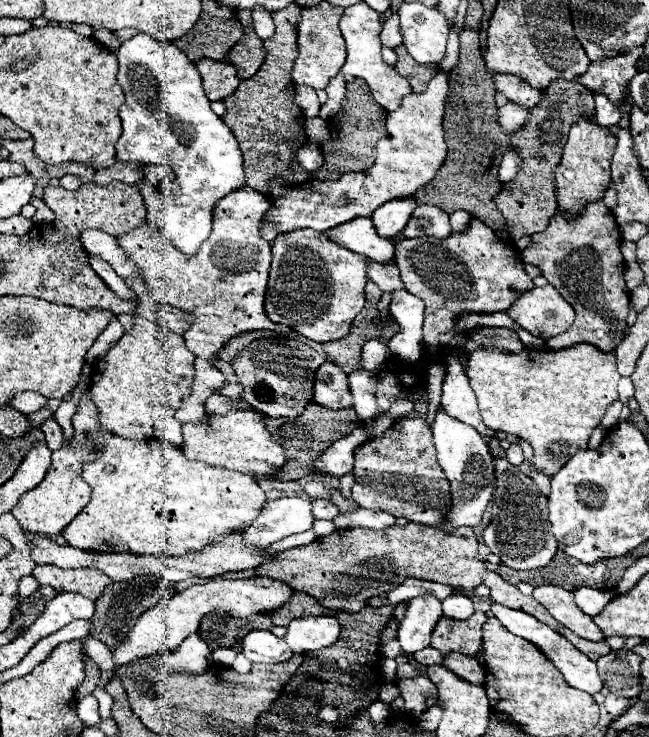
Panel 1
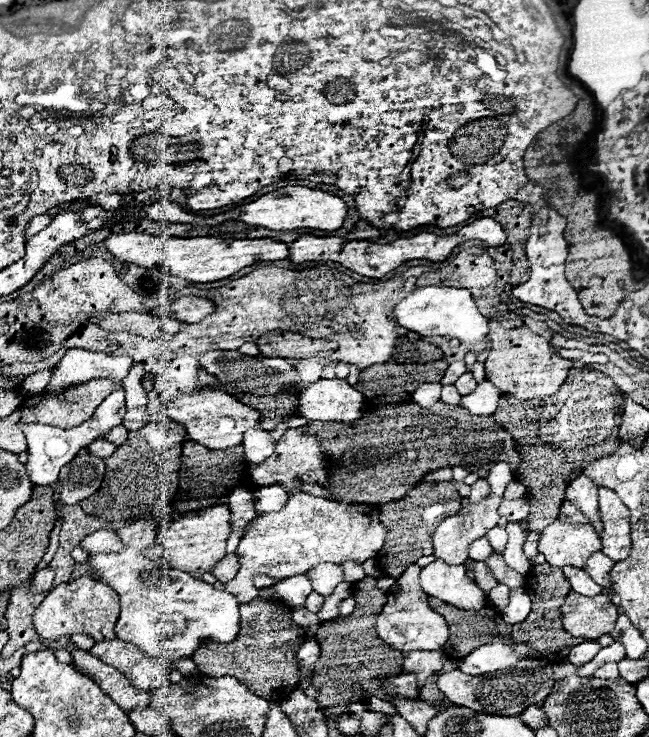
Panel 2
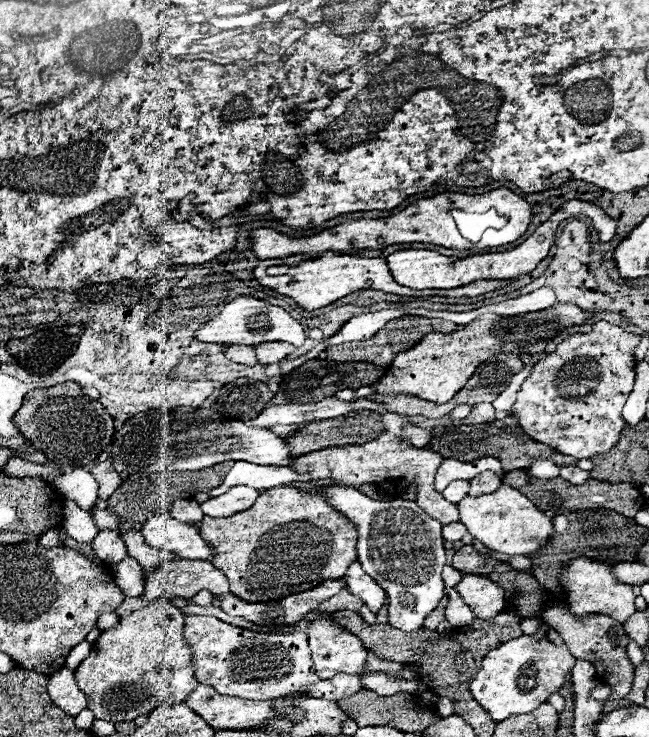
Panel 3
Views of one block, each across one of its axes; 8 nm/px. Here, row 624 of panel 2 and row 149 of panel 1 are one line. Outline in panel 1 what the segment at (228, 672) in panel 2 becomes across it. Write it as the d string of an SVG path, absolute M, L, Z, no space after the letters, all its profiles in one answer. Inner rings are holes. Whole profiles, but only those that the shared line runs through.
M290 4L282 10L272 12L276 32L272 38L264 40L264 48L266 48L264 64L252 78L242 80L238 90L232 96L224 98L226 112L222 120L232 130L244 154L246 182L250 188L258 190L264 196L272 194L270 182L274 178L280 178L286 184L300 184L308 180L308 174L300 168L300 164L296 164L296 148L300 148L300 144L306 144L308 138L304 136L306 116L294 104L296 84L292 82L292 74L290 74L294 60L298 56L296 24L300 20L300 10L302 8L298 4Z

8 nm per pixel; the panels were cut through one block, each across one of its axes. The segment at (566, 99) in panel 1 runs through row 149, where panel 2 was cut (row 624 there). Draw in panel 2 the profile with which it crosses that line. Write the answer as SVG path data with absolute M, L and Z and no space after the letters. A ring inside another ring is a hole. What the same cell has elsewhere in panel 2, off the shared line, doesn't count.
M540 564L540 566L532 566L532 570L526 574L524 588L528 590L528 594L532 598L532 612L528 614L528 618L524 622L512 626L512 638L518 642L530 644L536 658L544 658L552 664L564 662L568 656L568 650L582 642L582 638L570 636L562 628L560 606L564 604L564 598L570 592L570 582L566 580L562 568L552 568L550 564Z

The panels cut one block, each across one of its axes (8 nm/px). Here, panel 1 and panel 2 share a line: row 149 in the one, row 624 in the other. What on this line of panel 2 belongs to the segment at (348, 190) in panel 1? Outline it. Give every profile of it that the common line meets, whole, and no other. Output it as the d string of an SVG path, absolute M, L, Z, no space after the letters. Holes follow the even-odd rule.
M412 564L406 572L396 580L396 584L388 592L388 604L378 614L378 636L384 638L386 644L394 646L400 652L410 650L440 650L448 640L448 624L440 614L436 614L428 606L428 594L422 592L418 582L420 566Z

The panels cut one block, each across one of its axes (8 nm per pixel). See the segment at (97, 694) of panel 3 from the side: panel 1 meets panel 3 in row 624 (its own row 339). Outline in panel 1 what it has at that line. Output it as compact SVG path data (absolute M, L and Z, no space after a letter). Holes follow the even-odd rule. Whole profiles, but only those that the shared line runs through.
M138 316L132 328L92 364L90 398L98 408L100 430L132 440L152 438L154 422L174 416L184 396L190 394L194 358L180 334Z

